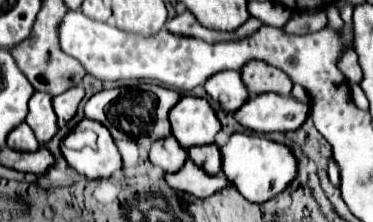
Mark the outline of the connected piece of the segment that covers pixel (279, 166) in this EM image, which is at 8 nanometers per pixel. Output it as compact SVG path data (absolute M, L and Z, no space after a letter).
M236 132L220 148L220 154L222 154L222 172L226 174L226 178L230 178L230 182L234 182L236 190L250 202L260 204L270 200L296 178L296 158L292 156L290 148L272 142L268 138Z

